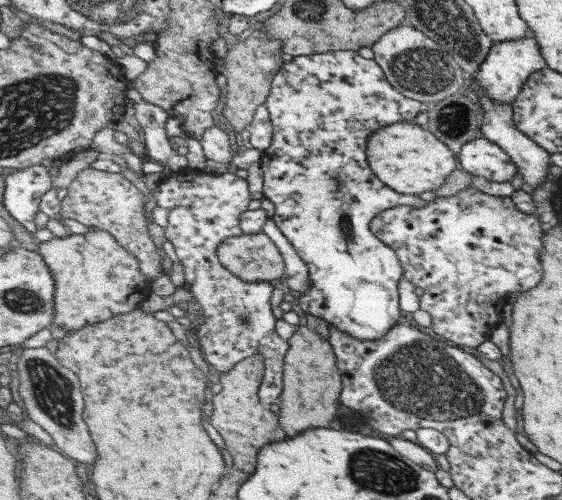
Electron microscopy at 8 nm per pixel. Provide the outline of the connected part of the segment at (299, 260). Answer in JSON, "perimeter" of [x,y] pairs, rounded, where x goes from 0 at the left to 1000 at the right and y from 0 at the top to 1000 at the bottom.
{"perimeter":[[[486,436],[475,444],[470,458],[495,488],[512,530],[512,570],[528,594],[537,592],[553,576],[553,542],[546,524],[528,504],[525,488],[504,466],[496,448]]]}

